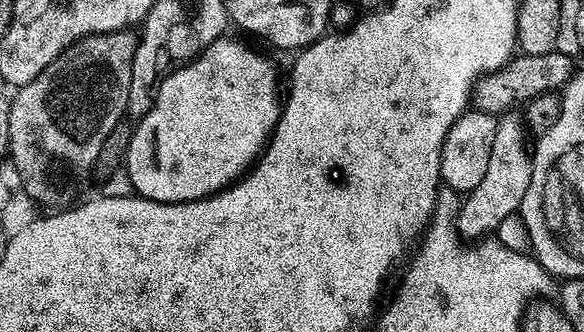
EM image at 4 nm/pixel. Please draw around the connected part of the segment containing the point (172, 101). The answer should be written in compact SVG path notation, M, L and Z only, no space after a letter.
M220 37L213 40L201 54L190 61L184 62L182 65L176 66L174 70L168 73L161 81L153 109L149 109L147 116L134 124L132 139L129 141L125 158L125 166L129 173L129 181L133 181L135 186L136 195L153 201L161 201L162 203L188 203L194 199L205 199L207 196L217 195L231 186L263 154L263 148L267 146L267 140L270 139L271 132L275 130L279 121L279 112L281 110L279 75L275 72L274 65L261 52L254 51L251 47L246 47L239 39L227 38Z

